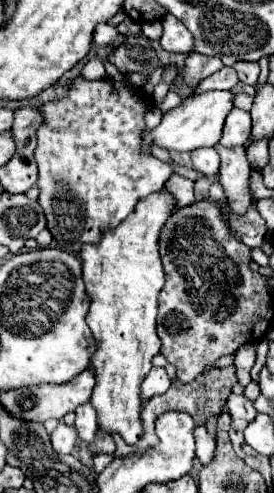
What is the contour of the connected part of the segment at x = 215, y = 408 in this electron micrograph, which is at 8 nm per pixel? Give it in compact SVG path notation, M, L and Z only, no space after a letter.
M229 366L229 368L215 368L211 370L207 376L203 376L203 380L195 380L191 384L183 384L179 380L173 380L171 382L171 388L161 394L161 396L153 396L145 408L143 408L143 414L141 414L141 420L143 426L145 426L145 436L142 436L139 442L135 445L125 444L125 441L113 434L113 438L117 445L115 454L101 454L101 456L95 456L95 464L93 464L93 470L99 474L115 456L127 456L132 453L144 452L147 448L155 446L159 442L158 437L155 435L155 420L161 412L167 412L167 410L183 410L187 414L191 414L194 422L197 424L207 424L207 420L211 416L219 416L223 410L225 410L225 402L227 398L231 396L231 390L233 386L237 384L237 378L235 378L235 366Z

